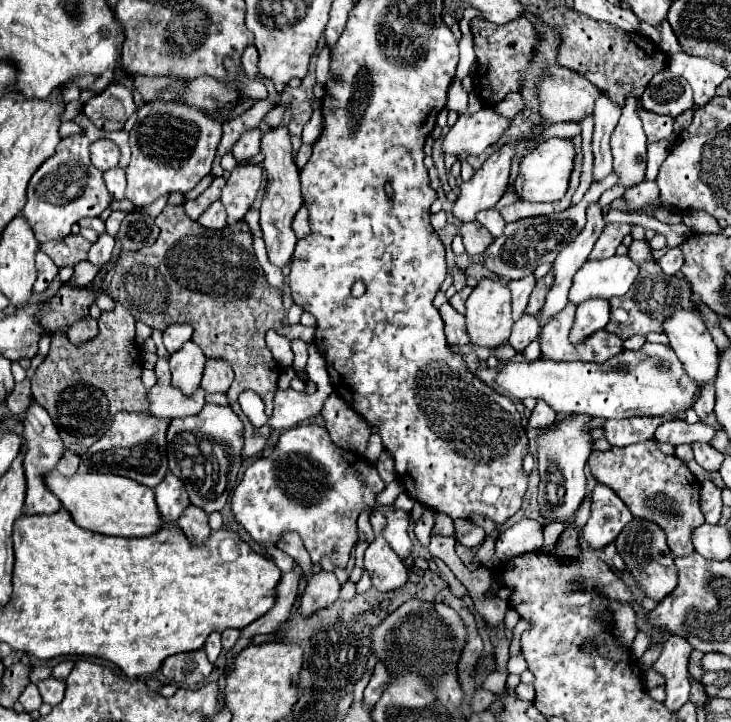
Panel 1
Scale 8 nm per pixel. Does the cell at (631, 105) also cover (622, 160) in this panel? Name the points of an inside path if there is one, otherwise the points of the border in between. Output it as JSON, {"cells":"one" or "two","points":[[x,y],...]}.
{"cells":"one","points":[[632,130]]}

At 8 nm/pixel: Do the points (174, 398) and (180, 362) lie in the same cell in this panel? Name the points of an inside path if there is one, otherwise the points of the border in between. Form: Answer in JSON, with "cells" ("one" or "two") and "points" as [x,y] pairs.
{"cells":"two","points":[[168,360],[174,388],[180,389],[186,396],[192,396],[201,386]]}

